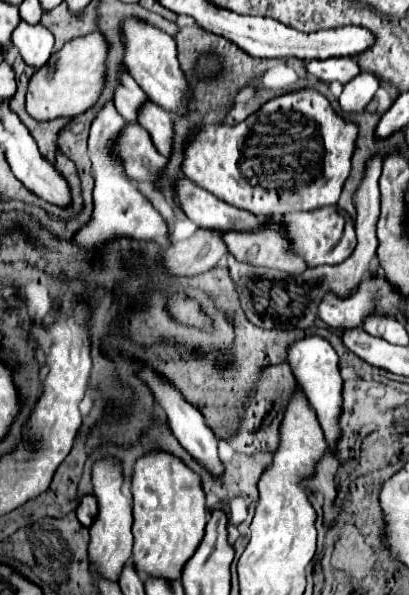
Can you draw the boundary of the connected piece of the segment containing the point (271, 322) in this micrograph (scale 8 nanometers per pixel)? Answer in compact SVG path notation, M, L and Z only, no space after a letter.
M376 154L366 162L366 170L362 174L362 180L354 192L354 206L356 206L356 236L358 236L358 246L354 254L338 264L338 266L316 266L308 268L306 272L292 276L274 268L260 268L252 266L246 262L238 262L234 256L228 256L228 270L230 278L236 284L236 292L240 296L240 306L246 314L246 318L264 328L278 328L278 330L294 330L294 328L310 328L318 320L318 306L322 298L328 292L334 292L340 298L350 296L352 288L360 284L364 274L368 274L372 260L376 258L376 248L378 248L378 238L376 238L376 222L380 216L380 192L378 192L378 178L382 172L382 156Z

